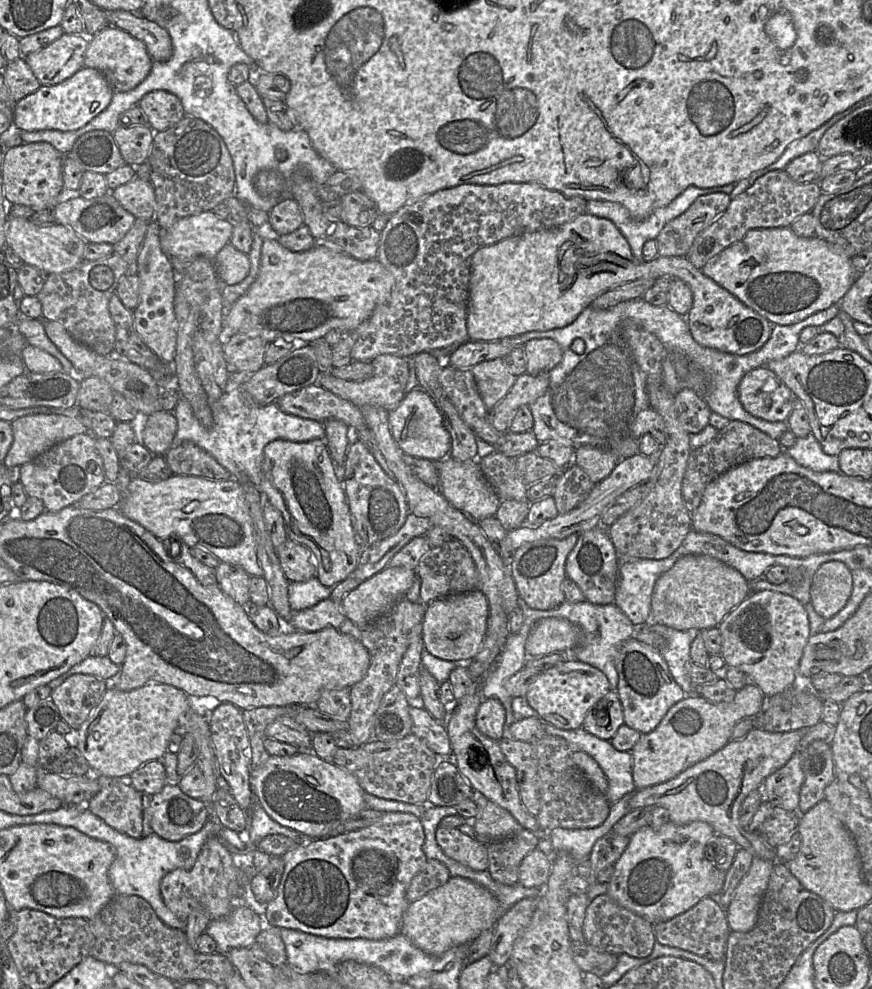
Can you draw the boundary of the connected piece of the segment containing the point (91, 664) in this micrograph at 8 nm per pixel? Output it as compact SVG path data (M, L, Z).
M90 655L68 671L48 683L51 690L61 685L68 677L74 674L89 674L111 682L120 672L120 665L113 663L107 656Z

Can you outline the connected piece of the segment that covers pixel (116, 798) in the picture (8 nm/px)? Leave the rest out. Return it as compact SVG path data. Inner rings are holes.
M97 776L100 789L98 793L93 796L86 804L88 809L106 824L114 828L115 830L131 836L136 839L145 838L146 836L153 833L150 824L150 800L151 797L146 793L138 791L129 782L129 778L117 778L117 777L105 777Z

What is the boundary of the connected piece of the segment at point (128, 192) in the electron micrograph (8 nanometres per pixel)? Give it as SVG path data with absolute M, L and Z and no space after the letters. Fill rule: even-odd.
M136 176L130 182L120 185L110 193L125 210L136 218L146 221L155 218L155 191L150 180Z

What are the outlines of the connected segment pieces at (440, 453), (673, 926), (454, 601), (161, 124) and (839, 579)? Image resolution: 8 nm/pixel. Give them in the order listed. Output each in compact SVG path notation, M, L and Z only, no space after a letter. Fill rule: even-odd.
M415 389L407 393L399 406L390 412L389 425L394 440L405 454L433 462L450 456L450 433L441 412L424 390Z
M705 897L686 912L653 925L653 929L656 941L662 945L680 948L709 960L725 960L731 929L727 920L727 910L717 901L717 897Z
M478 589L438 598L426 605L422 623L424 649L446 661L467 663L479 652L486 632L489 604Z
M151 91L145 94L137 105L155 132L171 127L185 116L181 101L169 91Z
M829 561L820 566L810 589L810 604L825 620L835 616L852 593L851 570L840 561Z

